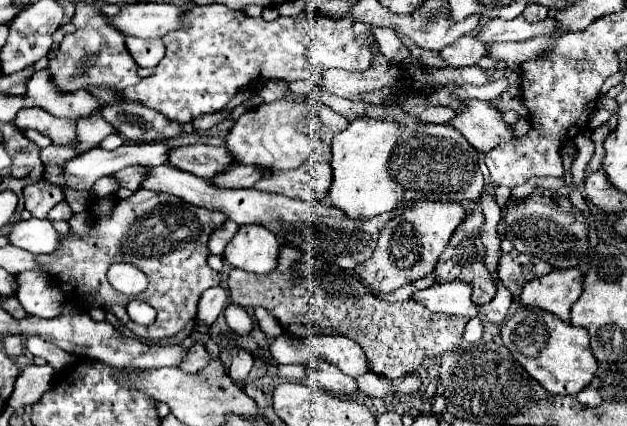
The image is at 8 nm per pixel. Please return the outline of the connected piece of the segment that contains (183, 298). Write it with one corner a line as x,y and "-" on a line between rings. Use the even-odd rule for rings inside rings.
142,188
142,190
134,192
132,198
120,200
116,204
116,210
112,212
112,216
100,218
100,220
96,218
92,222
92,230
88,234
82,234
82,236
72,234
72,232
64,234
58,250
54,250
52,254
46,254
46,256
38,256
38,260
48,270
52,270
50,276
58,284
58,288
62,290
64,300
68,304
72,304
80,310
86,310
86,306
88,308
110,310
136,336
150,338
150,340
162,340
162,338
170,338
170,336
178,334
186,324
194,322
196,310
198,310
198,300
200,300
202,292
220,284
220,274
208,266
206,258
210,254
208,252
208,238
212,234
212,228
216,228
224,222
226,222
226,216
220,214
220,212
210,212
210,210
204,210
204,208
196,208
196,206
176,198
176,196
158,194
158,192
150,192
150,190
-
116,262
130,262
130,264
138,266
148,276
148,288
142,294
136,294
136,296
116,294
116,290
110,286
110,282
106,278
108,268
-
130,300
148,302
158,312
158,318
154,320
154,324
140,326
140,324
132,322
126,314
126,308
124,308

